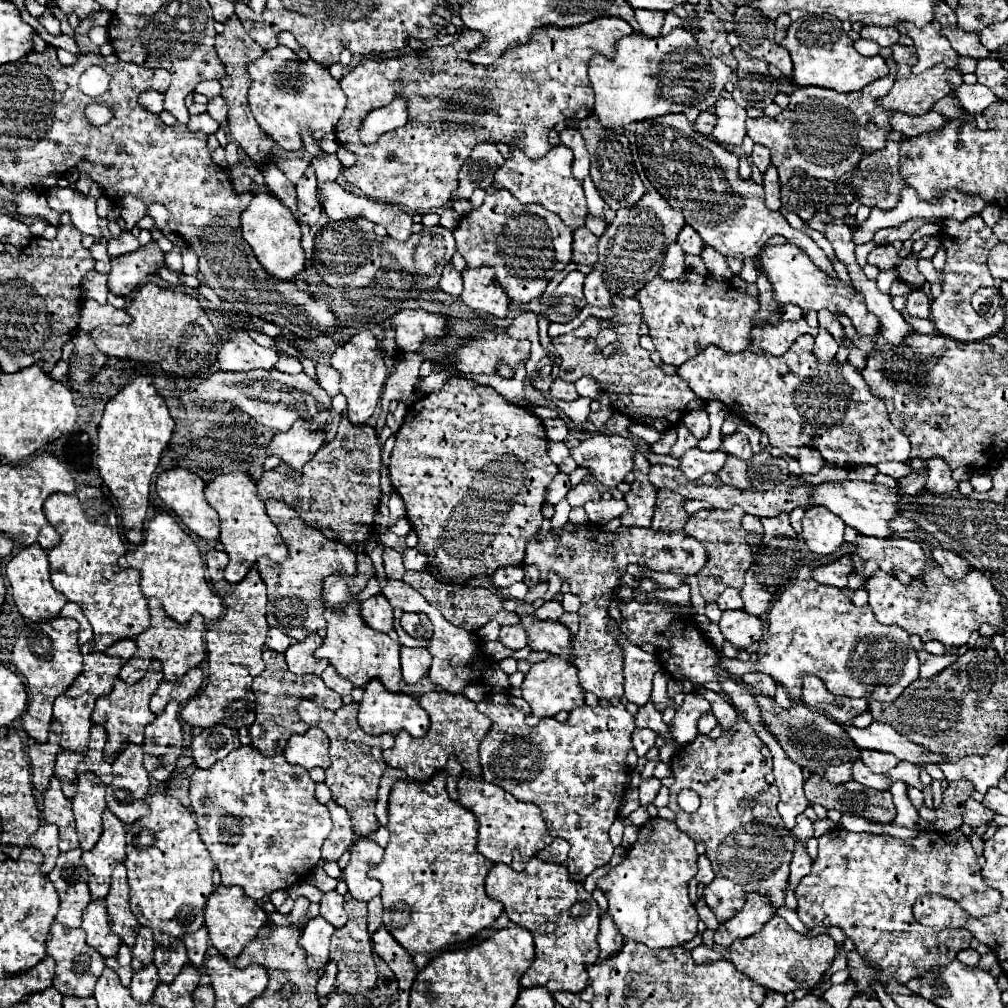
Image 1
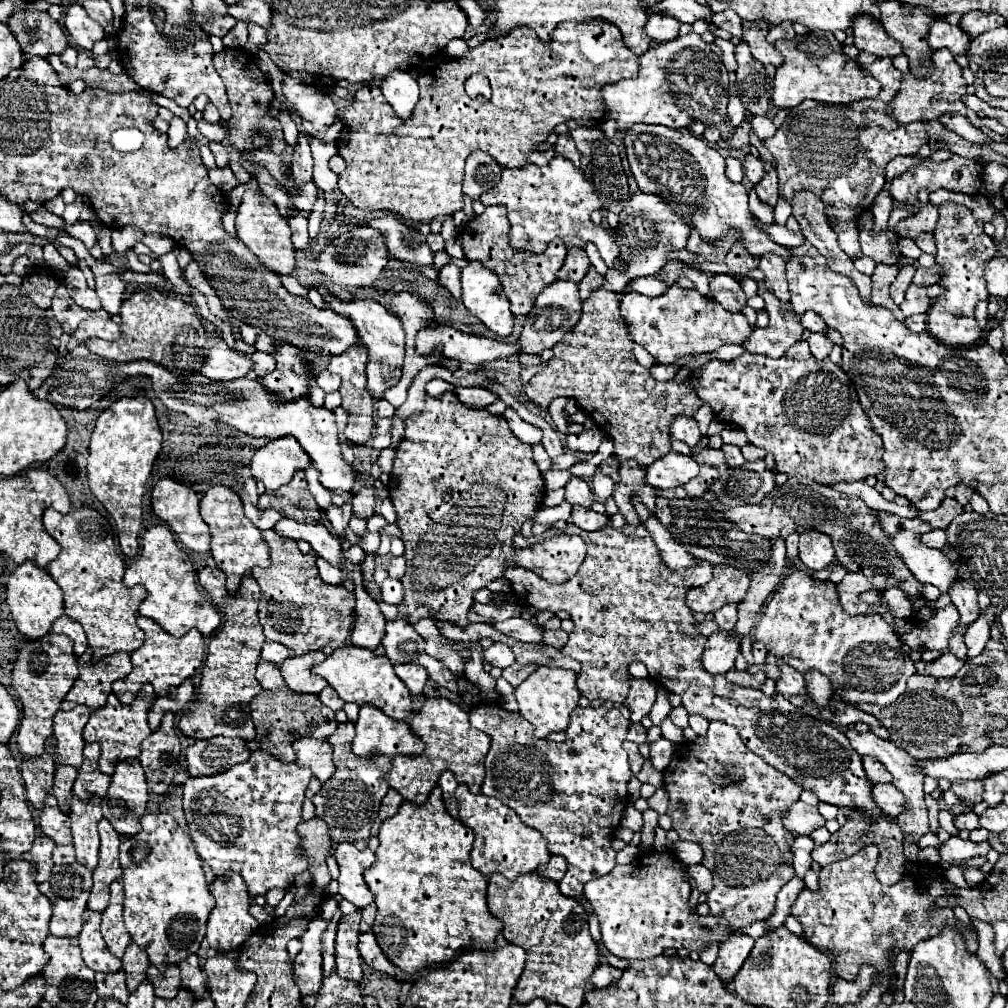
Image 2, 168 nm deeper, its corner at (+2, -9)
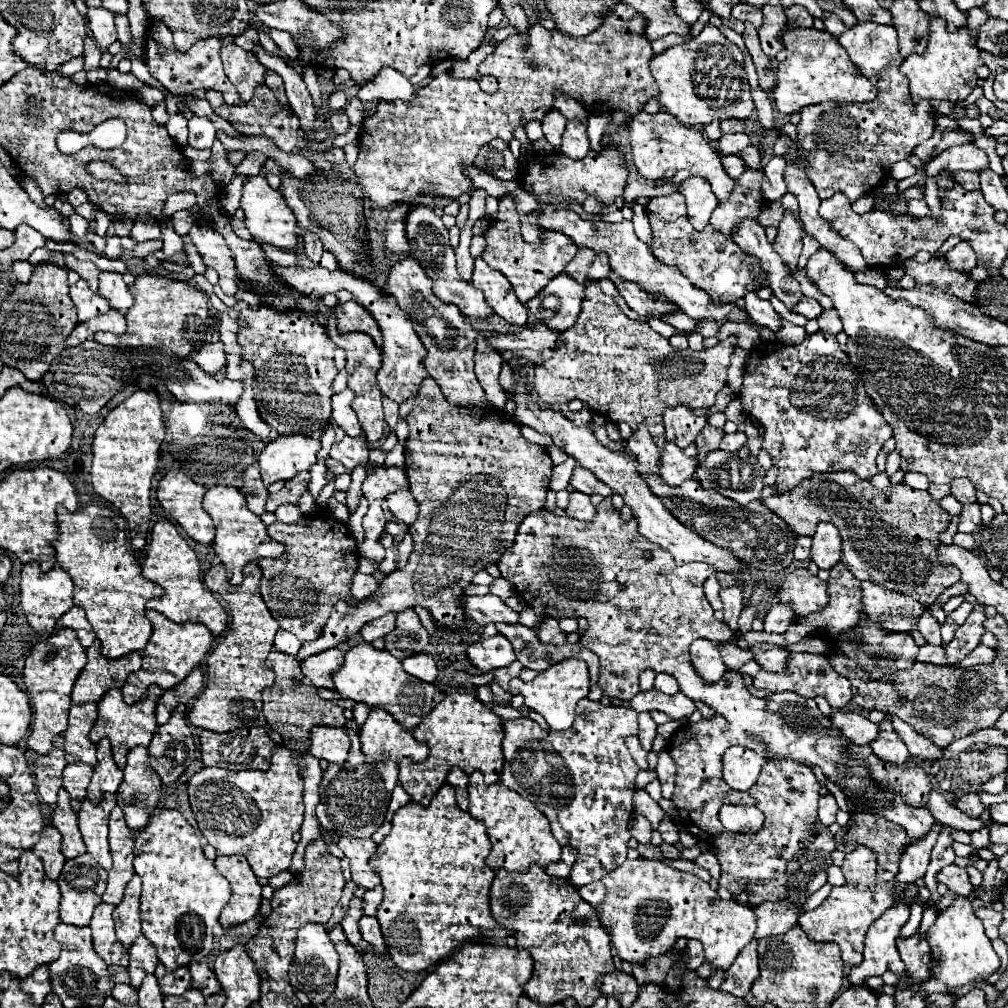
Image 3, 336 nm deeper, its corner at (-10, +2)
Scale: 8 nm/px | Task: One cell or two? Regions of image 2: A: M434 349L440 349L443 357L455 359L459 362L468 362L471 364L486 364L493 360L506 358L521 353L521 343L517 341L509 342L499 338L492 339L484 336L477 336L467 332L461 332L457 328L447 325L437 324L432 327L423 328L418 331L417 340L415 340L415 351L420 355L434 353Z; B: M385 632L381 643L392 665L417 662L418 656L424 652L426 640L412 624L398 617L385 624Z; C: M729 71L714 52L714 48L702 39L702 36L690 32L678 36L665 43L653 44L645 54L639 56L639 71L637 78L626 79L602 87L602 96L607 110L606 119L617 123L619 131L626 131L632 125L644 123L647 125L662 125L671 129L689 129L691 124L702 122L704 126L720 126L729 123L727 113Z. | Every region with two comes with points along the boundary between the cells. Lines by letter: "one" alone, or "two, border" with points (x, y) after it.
A: one
B: one
C: one

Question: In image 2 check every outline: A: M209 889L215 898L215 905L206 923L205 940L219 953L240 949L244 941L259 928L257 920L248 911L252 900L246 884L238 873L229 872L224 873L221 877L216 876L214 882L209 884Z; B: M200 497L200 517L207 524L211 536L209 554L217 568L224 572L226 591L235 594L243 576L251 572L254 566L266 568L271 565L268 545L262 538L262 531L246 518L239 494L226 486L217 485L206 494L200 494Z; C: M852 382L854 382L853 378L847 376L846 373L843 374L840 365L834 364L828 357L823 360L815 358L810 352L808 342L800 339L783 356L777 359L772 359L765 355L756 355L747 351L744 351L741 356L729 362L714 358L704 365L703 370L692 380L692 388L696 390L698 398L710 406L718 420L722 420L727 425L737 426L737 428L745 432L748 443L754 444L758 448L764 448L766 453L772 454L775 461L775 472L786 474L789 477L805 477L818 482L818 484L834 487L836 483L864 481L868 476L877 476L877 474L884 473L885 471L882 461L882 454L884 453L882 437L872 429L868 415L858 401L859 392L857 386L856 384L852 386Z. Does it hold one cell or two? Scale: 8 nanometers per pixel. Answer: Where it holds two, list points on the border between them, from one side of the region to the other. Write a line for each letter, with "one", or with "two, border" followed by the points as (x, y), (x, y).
A: one
B: one
C: one

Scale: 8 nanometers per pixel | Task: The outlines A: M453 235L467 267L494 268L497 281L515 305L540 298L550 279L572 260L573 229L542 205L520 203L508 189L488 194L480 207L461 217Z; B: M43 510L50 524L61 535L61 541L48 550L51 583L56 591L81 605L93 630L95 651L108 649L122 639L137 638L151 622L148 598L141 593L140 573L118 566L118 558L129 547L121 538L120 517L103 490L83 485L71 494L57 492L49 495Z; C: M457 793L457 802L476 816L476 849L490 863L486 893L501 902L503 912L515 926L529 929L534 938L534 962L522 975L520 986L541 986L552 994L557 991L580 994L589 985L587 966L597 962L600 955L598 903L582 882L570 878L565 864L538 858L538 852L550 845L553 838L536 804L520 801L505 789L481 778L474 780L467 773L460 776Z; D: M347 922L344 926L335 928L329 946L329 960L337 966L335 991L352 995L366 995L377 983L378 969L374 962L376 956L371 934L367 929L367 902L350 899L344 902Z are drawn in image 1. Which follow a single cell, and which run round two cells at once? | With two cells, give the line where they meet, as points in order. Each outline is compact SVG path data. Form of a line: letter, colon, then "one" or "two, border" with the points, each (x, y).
A: one
B: one
C: two, border (536, 856), (533, 856), (521, 870), (515, 870), (504, 862), (495, 862), (490, 865)
D: one

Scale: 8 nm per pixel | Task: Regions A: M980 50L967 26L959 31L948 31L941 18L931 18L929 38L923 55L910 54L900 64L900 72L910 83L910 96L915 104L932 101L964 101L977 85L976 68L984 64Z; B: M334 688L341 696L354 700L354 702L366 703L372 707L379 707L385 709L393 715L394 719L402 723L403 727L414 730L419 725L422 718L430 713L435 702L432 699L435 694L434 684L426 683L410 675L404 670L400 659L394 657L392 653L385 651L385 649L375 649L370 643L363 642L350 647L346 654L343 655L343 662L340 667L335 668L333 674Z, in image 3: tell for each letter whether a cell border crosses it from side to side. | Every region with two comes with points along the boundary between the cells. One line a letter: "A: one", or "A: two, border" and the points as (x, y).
A: one
B: one

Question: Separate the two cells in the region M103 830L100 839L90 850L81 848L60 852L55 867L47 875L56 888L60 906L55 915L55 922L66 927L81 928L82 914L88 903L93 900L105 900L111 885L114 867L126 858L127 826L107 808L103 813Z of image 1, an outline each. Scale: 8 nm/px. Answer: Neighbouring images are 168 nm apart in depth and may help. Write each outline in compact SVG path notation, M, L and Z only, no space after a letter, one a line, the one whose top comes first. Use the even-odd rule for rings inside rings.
M107 808L103 813L100 839L90 850L83 850L81 858L87 871L87 885L92 900L105 900L111 885L114 867L126 858L127 826Z
M81 848L60 852L55 867L47 875L60 898L55 922L71 928L81 928L83 911L93 901L87 885L88 875L82 862L82 852Z

